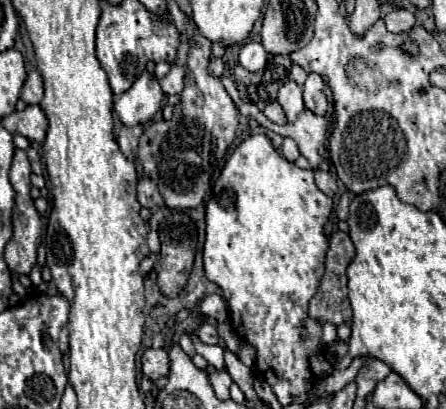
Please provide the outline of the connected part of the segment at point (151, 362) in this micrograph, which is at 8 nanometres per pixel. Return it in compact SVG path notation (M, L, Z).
M149 348L145 350L143 358L141 358L141 364L143 364L143 374L155 382L159 378L165 378L169 374L169 358L167 358L167 352L161 348L161 350L155 350L155 348Z

